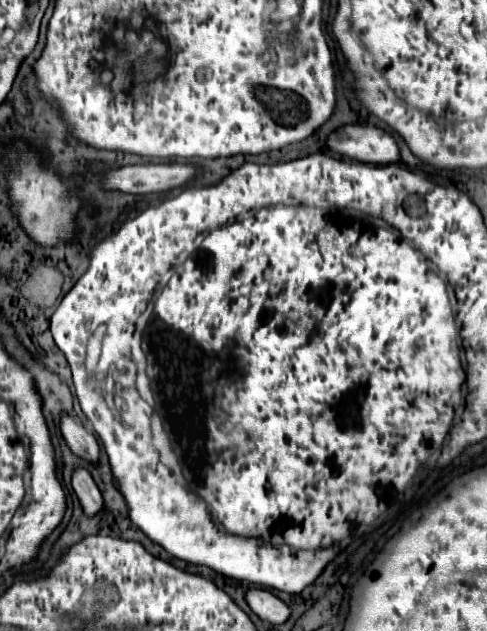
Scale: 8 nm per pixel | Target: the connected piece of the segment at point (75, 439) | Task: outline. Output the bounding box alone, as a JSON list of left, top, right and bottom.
[60,411,98,461]

